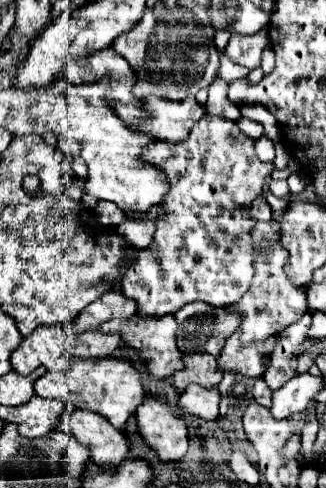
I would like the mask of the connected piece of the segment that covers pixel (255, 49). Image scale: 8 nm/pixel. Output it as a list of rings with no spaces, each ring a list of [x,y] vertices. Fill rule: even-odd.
[[[234,33],[224,49],[224,53],[248,67],[248,69],[254,69],[260,65],[260,55],[262,55],[262,49],[268,45],[268,37],[264,33],[254,33],[254,35],[240,35],[240,33]]]

